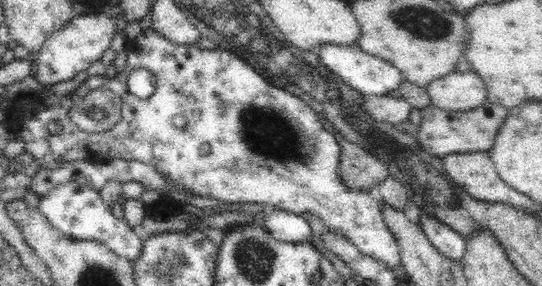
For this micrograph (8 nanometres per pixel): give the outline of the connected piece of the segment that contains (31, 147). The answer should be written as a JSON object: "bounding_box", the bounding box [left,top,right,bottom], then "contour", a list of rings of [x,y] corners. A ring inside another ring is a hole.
{"bounding_box":[17,29,402,269],"contour":[[[152,29],[142,31],[138,38],[129,42],[127,48],[129,49],[127,65],[122,73],[117,73],[113,79],[104,76],[89,76],[89,78],[84,80],[76,89],[72,92],[68,92],[69,96],[63,96],[55,108],[54,106],[47,106],[45,104],[37,104],[37,106],[35,106],[33,118],[21,126],[21,130],[17,132],[17,138],[21,138],[21,140],[25,142],[25,153],[31,154],[31,158],[39,165],[40,169],[54,170],[60,168],[64,163],[74,162],[75,160],[87,162],[103,162],[111,159],[139,160],[140,162],[151,164],[157,173],[171,177],[170,184],[175,188],[177,188],[177,186],[178,188],[184,188],[184,190],[188,190],[188,192],[192,192],[192,194],[196,194],[197,196],[212,196],[222,202],[230,203],[254,202],[269,206],[270,208],[274,207],[279,210],[297,214],[311,212],[311,214],[319,216],[322,222],[327,224],[329,231],[335,231],[343,235],[343,238],[355,244],[364,255],[377,258],[381,263],[391,266],[391,269],[401,266],[402,257],[400,256],[397,236],[394,236],[394,233],[387,228],[386,219],[382,213],[383,199],[376,194],[376,190],[351,190],[341,181],[341,179],[339,179],[339,175],[337,175],[337,172],[339,172],[341,152],[339,142],[337,142],[333,133],[329,133],[327,129],[323,127],[323,124],[319,121],[319,117],[315,114],[315,110],[301,100],[301,98],[298,98],[291,92],[283,90],[283,88],[271,85],[267,79],[263,78],[263,76],[259,75],[254,68],[251,67],[251,64],[248,64],[245,60],[236,56],[234,52],[221,48],[219,48],[219,50],[201,50],[201,48],[193,45],[177,45],[171,43],[169,40],[165,39],[164,36],[161,36],[161,34]],[[141,68],[149,70],[155,78],[157,78],[155,93],[147,99],[141,99],[131,95],[127,86],[129,74],[131,74],[133,70],[141,70]],[[100,86],[110,88],[112,92],[121,96],[122,116],[119,122],[114,124],[109,130],[99,133],[82,132],[82,129],[67,116],[67,112],[69,112],[69,108],[71,108],[75,102],[79,102],[89,90],[95,90],[94,88],[99,88]]]}

